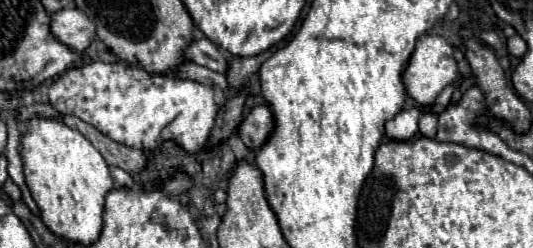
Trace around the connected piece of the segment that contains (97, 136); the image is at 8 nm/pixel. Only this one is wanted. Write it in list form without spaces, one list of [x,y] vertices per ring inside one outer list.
[[[63,115],[63,121],[67,125],[71,125],[73,129],[79,129],[101,151],[101,155],[105,157],[105,161],[109,165],[117,165],[117,167],[121,167],[125,171],[135,171],[135,173],[143,169],[143,165],[147,161],[147,155],[143,151],[111,141],[109,137],[99,133],[93,125],[89,125],[89,123],[73,117],[73,115]]]

